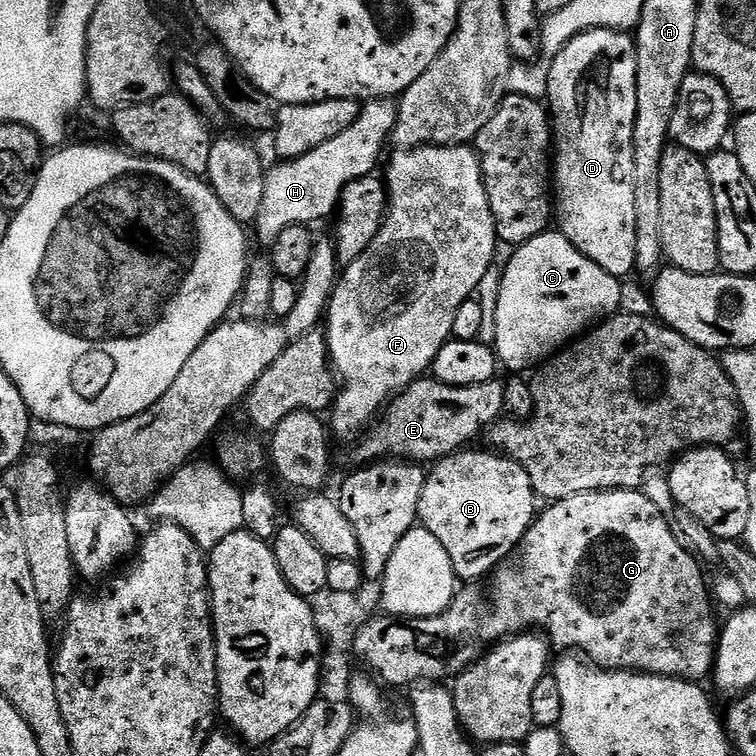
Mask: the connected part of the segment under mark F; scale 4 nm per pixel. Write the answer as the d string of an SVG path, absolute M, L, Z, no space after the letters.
M449 144L447 146L425 146L423 148L410 148L393 151L392 161L388 164L386 187L388 189L388 210L384 213L384 225L378 230L374 242L354 263L343 269L342 275L337 279L332 289L332 299L326 309L326 337L328 341L328 359L335 375L348 385L341 387L336 394L336 401L332 403L330 417L330 432L333 437L351 441L357 434L363 433L383 413L386 405L395 400L405 388L416 380L421 379L431 369L436 360L438 350L453 339L454 318L458 318L458 310L462 302L473 299L477 295L477 288L486 272L490 270L496 259L496 223L490 210L490 202L486 198L486 186L480 169L480 158L471 147L462 144Z

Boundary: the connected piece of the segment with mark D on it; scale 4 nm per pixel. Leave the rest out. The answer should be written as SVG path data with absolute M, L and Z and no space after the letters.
M595 28L589 32L578 34L557 56L551 57L548 64L548 94L547 107L550 109L552 134L554 137L554 220L558 225L560 235L565 236L571 244L590 262L602 266L609 274L617 278L633 275L636 266L636 251L634 238L634 122L638 110L638 94L636 93L636 75L638 62L636 61L636 42L627 31L614 28Z

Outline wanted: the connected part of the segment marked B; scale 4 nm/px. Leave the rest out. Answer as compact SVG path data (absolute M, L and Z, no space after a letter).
M472 450L454 452L431 465L432 472L430 468L425 475L422 498L418 502L418 520L426 530L430 530L430 534L434 534L434 538L438 538L442 550L450 556L457 581L480 582L476 580L495 573L519 549L528 527L538 515L538 497L522 466L511 458L492 450L468 451Z

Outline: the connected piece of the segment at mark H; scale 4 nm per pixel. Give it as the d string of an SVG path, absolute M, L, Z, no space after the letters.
M381 98L367 101L361 107L358 122L354 122L354 126L342 130L342 134L338 134L338 138L334 138L330 142L322 142L320 146L302 154L297 160L280 160L273 168L271 165L264 173L262 210L258 210L258 218L254 225L256 236L264 243L264 246L271 246L278 238L278 234L282 234L282 230L286 230L286 226L295 224L312 226L315 225L315 220L324 220L327 216L329 219L339 205L344 187L358 178L373 175L377 171L376 163L379 162L384 147L389 147L397 118L398 104L395 99Z

